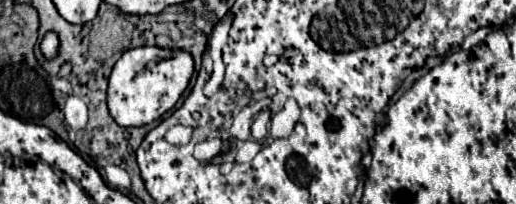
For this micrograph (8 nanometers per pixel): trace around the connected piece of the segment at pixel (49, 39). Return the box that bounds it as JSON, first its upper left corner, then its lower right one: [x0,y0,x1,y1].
[41,31,59,59]

